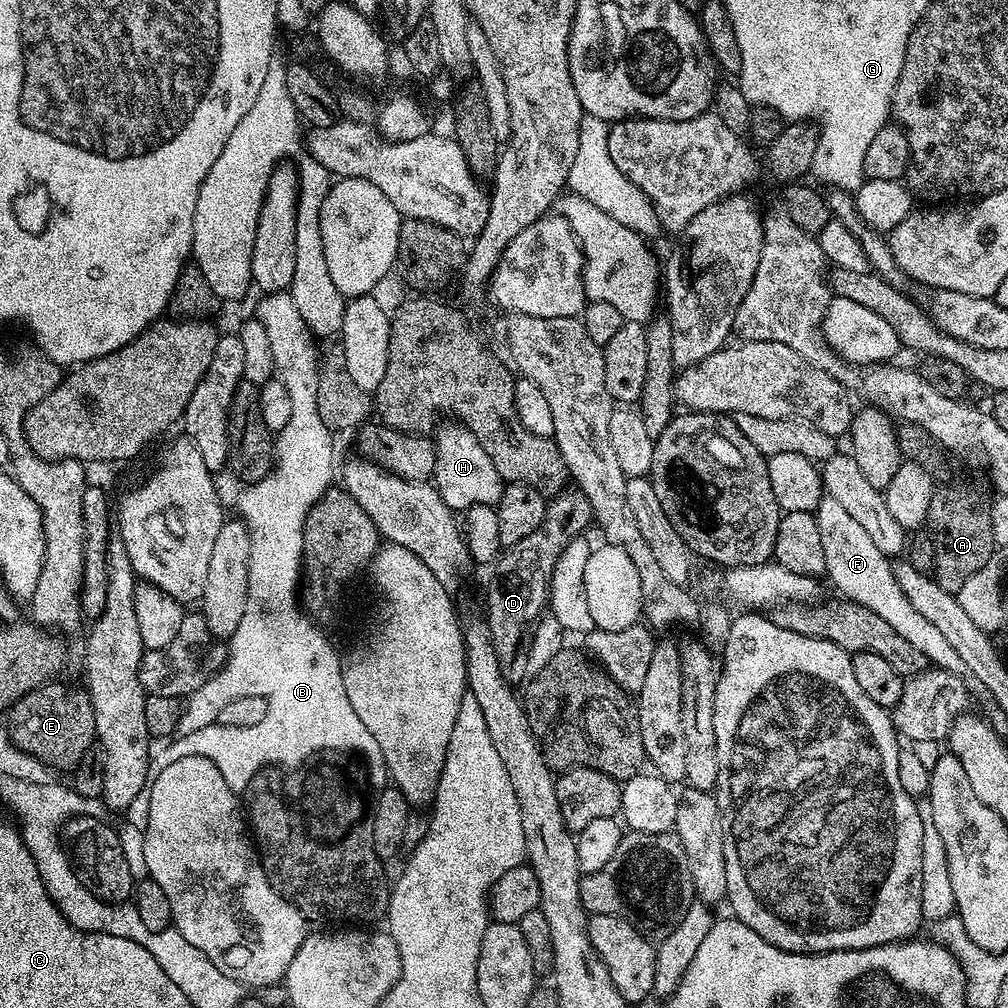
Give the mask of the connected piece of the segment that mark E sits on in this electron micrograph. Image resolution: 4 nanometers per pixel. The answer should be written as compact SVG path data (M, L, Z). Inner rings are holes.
M60 683L43 684L41 688L30 690L30 694L26 694L18 703L12 705L7 713L7 716L9 716L6 727L14 746L18 750L40 759L53 770L59 770L59 768L72 770L75 769L76 763L82 758L82 754L86 754L86 750L90 750L97 743L96 723L94 722L94 710L87 691L83 687L71 688L68 684Z

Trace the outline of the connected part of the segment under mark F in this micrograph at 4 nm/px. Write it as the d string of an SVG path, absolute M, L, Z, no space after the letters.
M827 494L821 495L814 515L822 534L822 550L826 554L826 576L832 579L833 586L840 591L837 593L872 610L889 626L894 626L894 630L898 630L898 634L902 634L910 646L922 650L929 665L945 668L947 672L963 673L965 667L957 651L946 642L945 635L910 604L895 580L893 561L884 556L878 546L874 546L874 541L866 534L864 527L858 526L857 520Z

